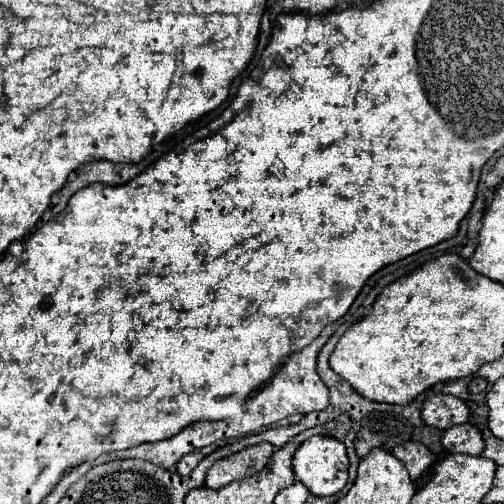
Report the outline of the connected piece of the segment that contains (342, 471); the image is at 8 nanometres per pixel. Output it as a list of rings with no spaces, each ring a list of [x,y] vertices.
[[[321,435],[311,437],[293,455],[293,471],[297,481],[301,481],[315,497],[339,493],[347,483],[347,469],[349,469],[349,459],[347,459],[345,445],[331,437],[321,437]]]

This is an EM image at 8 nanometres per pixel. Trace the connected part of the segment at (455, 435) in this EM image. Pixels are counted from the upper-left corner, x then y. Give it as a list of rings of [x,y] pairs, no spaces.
[[[463,423],[455,425],[445,431],[443,435],[443,447],[449,453],[467,453],[467,455],[481,455],[485,441],[475,425]]]

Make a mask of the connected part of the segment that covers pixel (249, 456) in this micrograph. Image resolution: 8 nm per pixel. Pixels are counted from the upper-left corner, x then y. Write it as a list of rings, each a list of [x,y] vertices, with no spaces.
[[[263,441],[263,443],[257,443],[253,447],[241,449],[235,455],[219,459],[207,471],[205,485],[211,487],[211,489],[221,489],[223,485],[227,485],[227,483],[231,483],[235,479],[251,477],[251,475],[259,473],[267,465],[271,453],[273,453],[273,445]]]

